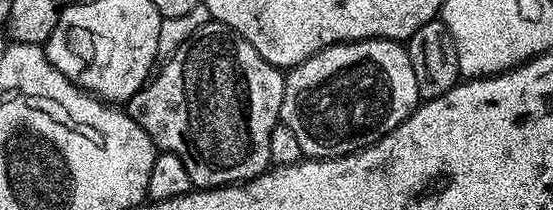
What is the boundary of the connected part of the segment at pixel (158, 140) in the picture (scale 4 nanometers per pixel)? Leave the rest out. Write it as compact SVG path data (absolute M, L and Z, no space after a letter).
M211 20L209 25L200 27L200 31L196 31L184 43L180 43L177 51L169 54L165 61L166 66L163 69L161 66L153 74L149 84L143 87L132 100L125 102L124 109L133 121L140 123L140 127L144 127L144 131L150 136L155 147L161 152L175 153L178 156L180 163L184 163L184 167L188 170L191 186L194 189L219 189L221 185L236 185L239 181L250 181L271 168L268 143L272 139L272 131L280 123L278 112L280 103L284 103L284 83L286 82L283 70L268 63L268 59L264 59L260 55L260 51L256 51L256 47L252 47L252 43L248 43L248 39L244 39L240 34L234 33L228 26L222 25L216 20Z

